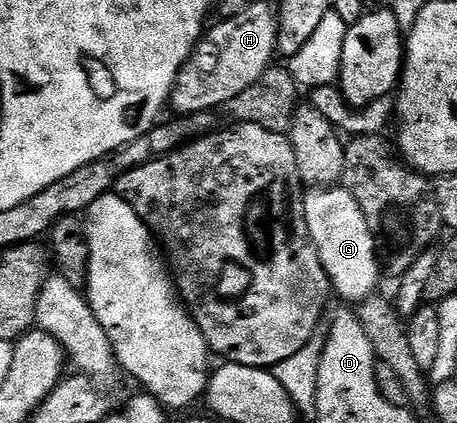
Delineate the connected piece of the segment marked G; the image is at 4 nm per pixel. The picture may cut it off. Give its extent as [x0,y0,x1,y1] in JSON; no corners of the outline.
[304,188,381,304]

